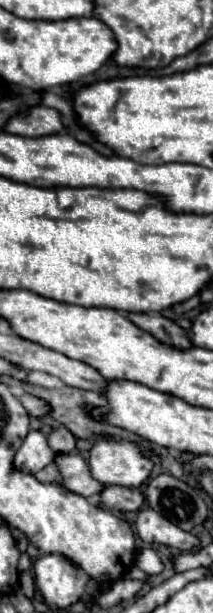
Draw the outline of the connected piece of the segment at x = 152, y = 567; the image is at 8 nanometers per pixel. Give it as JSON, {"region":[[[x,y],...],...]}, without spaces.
{"region":[[[143,548],[141,552],[139,552],[139,556],[137,556],[137,562],[135,562],[145,574],[159,574],[161,570],[163,570],[163,564],[161,564],[161,560],[157,558],[157,554],[155,554],[155,550],[151,550],[151,548]]]}

